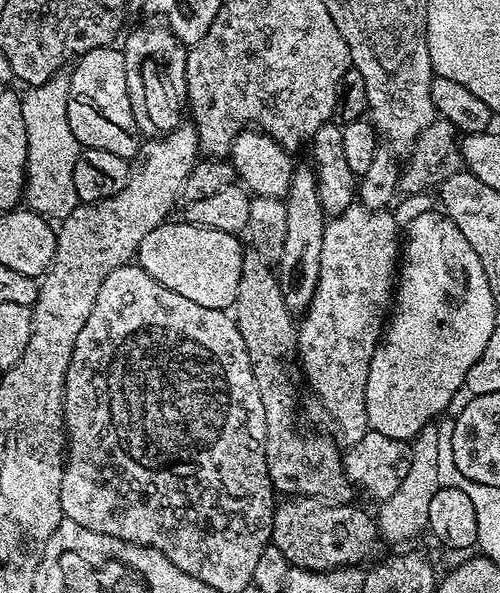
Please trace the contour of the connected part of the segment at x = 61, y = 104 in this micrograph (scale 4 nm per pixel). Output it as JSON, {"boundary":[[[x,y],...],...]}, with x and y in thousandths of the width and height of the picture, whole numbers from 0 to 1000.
{"boundary":[[[114,126],[92,140],[66,143],[46,159],[44,201],[56,229],[56,283],[52,287],[52,346],[66,359],[98,369],[140,364],[162,344],[148,322],[148,275],[164,246],[140,221],[136,199],[136,130]]]}

